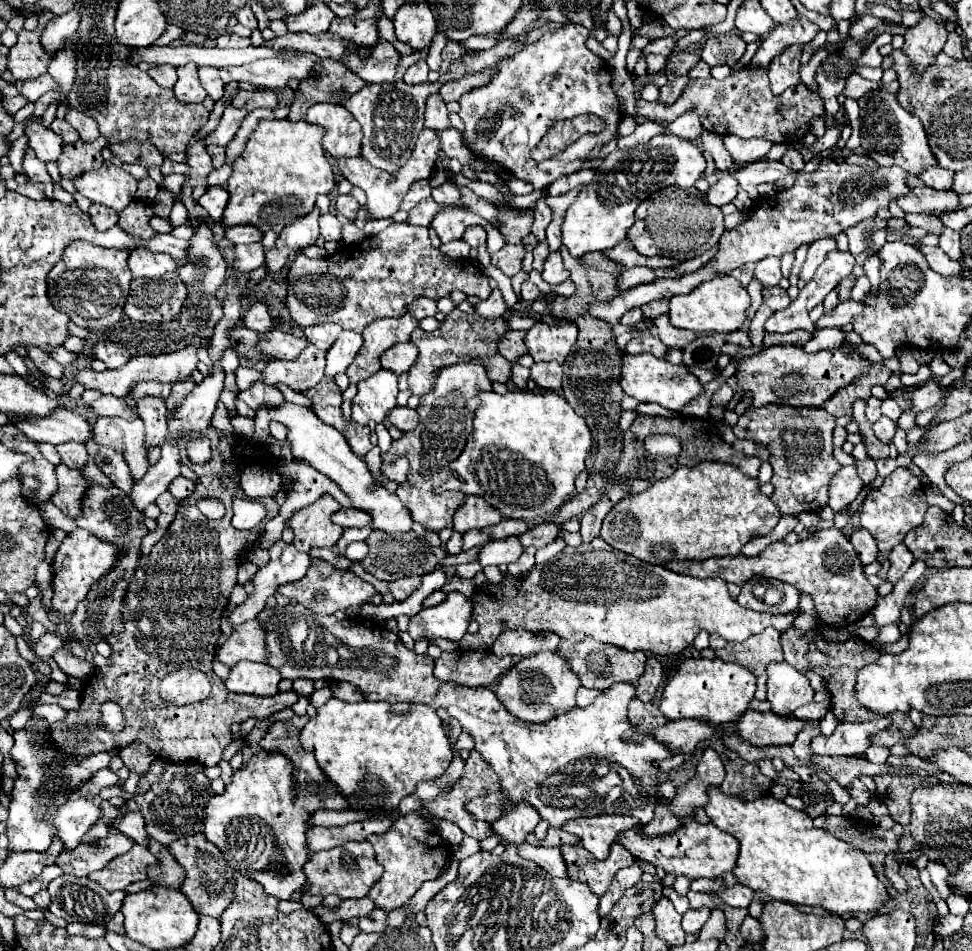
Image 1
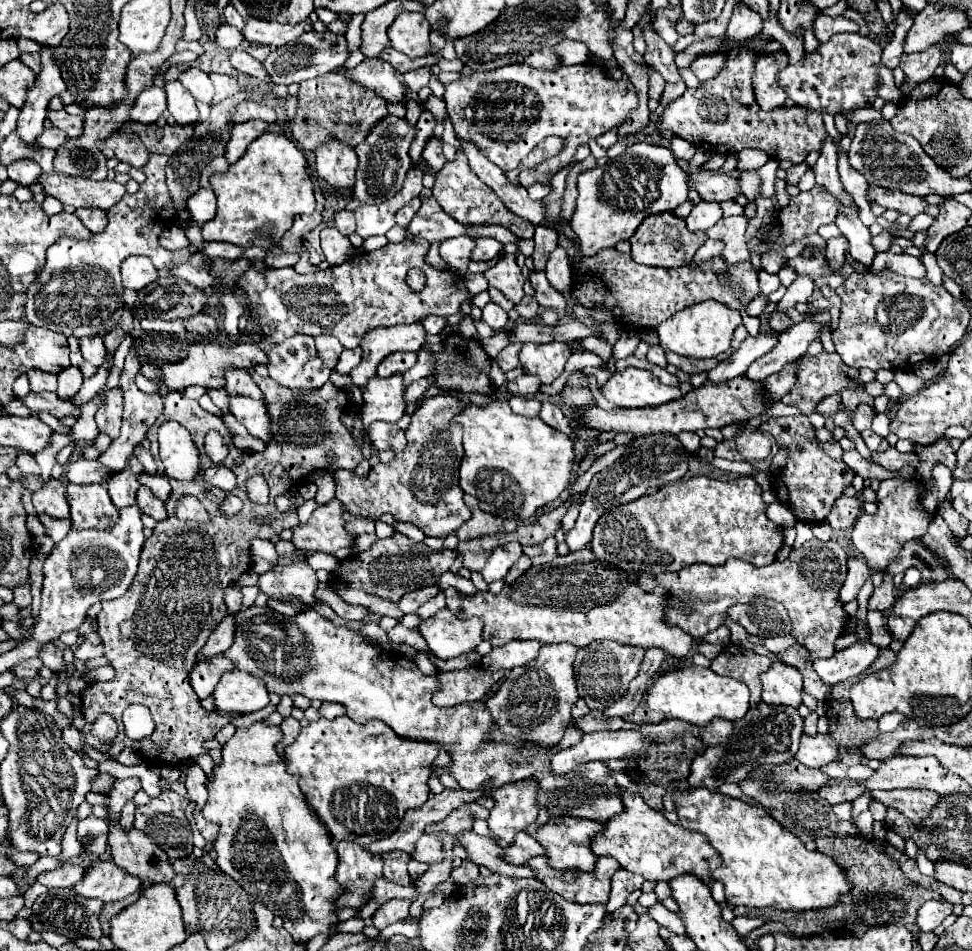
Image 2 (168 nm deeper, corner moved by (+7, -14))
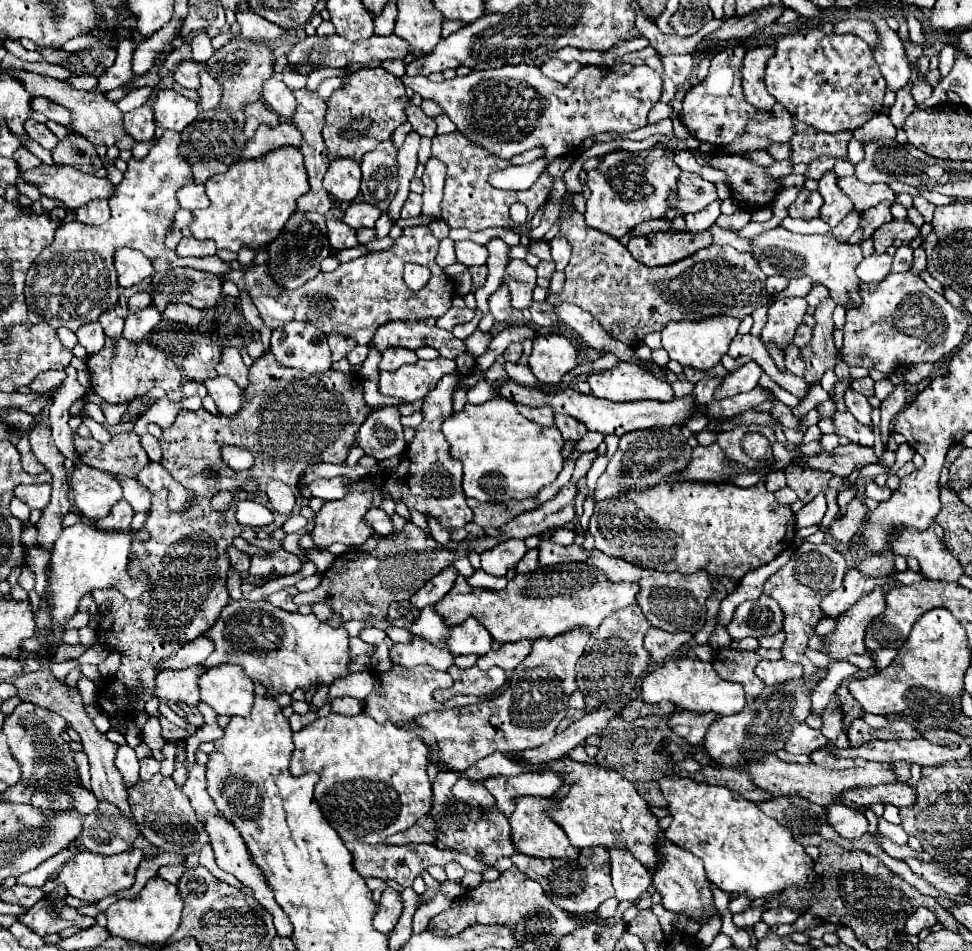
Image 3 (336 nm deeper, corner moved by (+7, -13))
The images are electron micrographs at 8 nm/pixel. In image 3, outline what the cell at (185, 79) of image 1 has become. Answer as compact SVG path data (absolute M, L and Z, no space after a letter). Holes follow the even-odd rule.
M161 89L153 103L155 121L163 129L183 131L199 113L197 103L183 97L175 89Z

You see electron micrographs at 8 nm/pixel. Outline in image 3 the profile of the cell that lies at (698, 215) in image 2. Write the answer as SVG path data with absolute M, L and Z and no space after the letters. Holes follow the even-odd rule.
M713 201L713 203L707 205L703 211L699 211L699 213L689 213L689 215L685 215L683 219L685 219L687 231L699 233L699 231L709 229L719 215L721 215L721 211L719 211L719 201Z

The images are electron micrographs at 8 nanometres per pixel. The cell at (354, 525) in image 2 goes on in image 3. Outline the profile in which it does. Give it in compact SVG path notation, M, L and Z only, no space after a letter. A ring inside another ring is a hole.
M369 509L365 513L365 519L363 519L377 535L389 535L393 531L393 523L389 519L389 515L381 509Z

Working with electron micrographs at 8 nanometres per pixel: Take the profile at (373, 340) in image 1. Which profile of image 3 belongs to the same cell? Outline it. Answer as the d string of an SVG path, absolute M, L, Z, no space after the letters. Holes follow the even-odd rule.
M433 319L385 323L373 335L371 345L379 351L385 351L389 347L405 347L411 351L417 351L421 347L435 347L437 351L443 351L443 355L447 355L449 359L465 353L465 343L455 339L451 331L437 329Z

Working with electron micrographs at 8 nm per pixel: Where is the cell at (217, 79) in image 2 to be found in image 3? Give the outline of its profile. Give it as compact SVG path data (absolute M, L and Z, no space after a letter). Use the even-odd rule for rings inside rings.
M205 70L201 71L201 91L199 91L199 95L201 95L201 103L199 103L201 109L217 107L221 97L223 97L221 83Z

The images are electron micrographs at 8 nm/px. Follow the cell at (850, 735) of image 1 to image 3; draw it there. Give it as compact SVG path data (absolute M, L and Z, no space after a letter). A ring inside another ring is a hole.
M801 723L801 725L793 727L789 741L785 743L785 751L811 755L813 751L817 751L823 745L827 745L827 737L819 729L811 729L807 723Z

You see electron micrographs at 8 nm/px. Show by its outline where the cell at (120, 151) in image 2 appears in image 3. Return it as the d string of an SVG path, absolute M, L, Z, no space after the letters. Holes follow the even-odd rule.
M9 71L13 77L17 77L19 81L25 83L25 87L35 93L35 95L43 95L53 99L55 103L67 107L73 111L73 123L71 129L81 133L85 139L89 139L93 145L105 145L105 147L117 147L119 151L131 151L135 141L133 137L129 137L129 133L123 127L123 113L117 109L117 105L109 99L105 99L99 93L89 93L89 91L75 91L69 85L65 85L59 79L53 77L43 77L37 73L29 73L29 71Z

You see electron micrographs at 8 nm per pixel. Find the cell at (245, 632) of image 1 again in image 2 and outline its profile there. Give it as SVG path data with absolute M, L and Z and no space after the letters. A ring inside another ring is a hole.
M221 654L213 658L201 658L197 666L193 666L193 672L189 672L189 684L193 686L199 700L207 698L213 692L213 686L219 682L219 678L229 670L235 670L235 666Z

